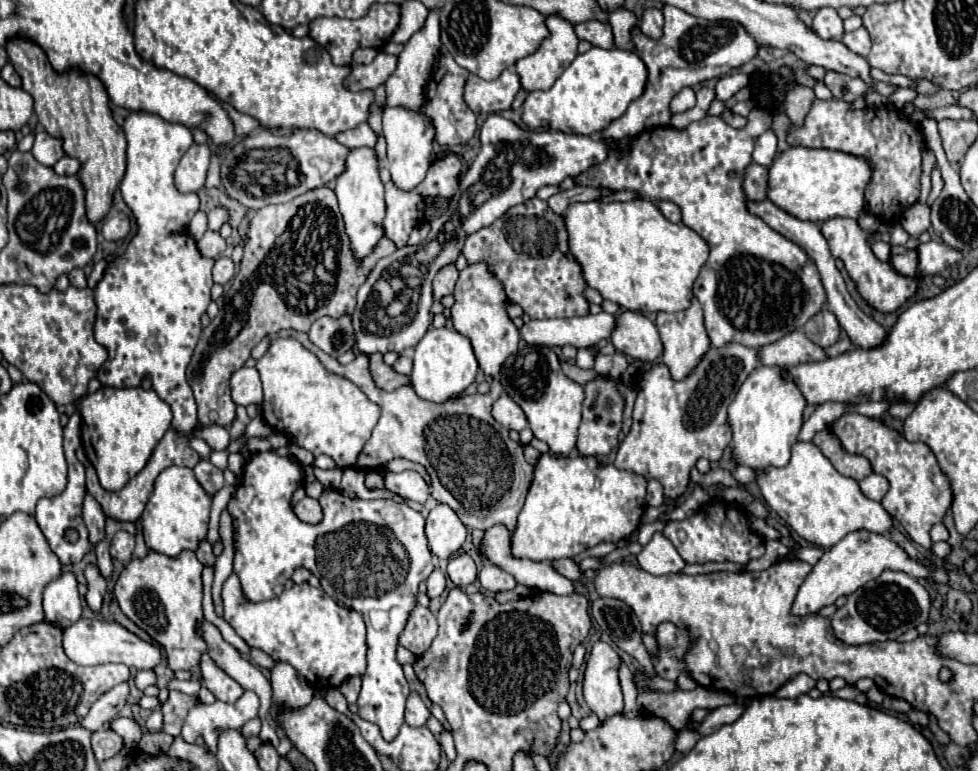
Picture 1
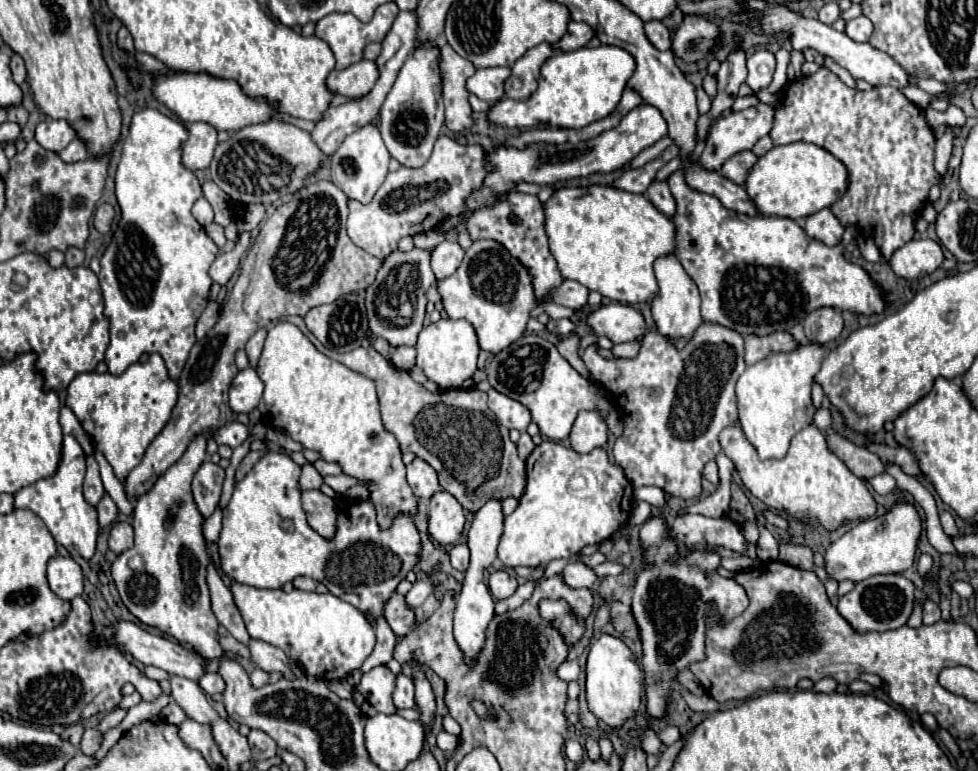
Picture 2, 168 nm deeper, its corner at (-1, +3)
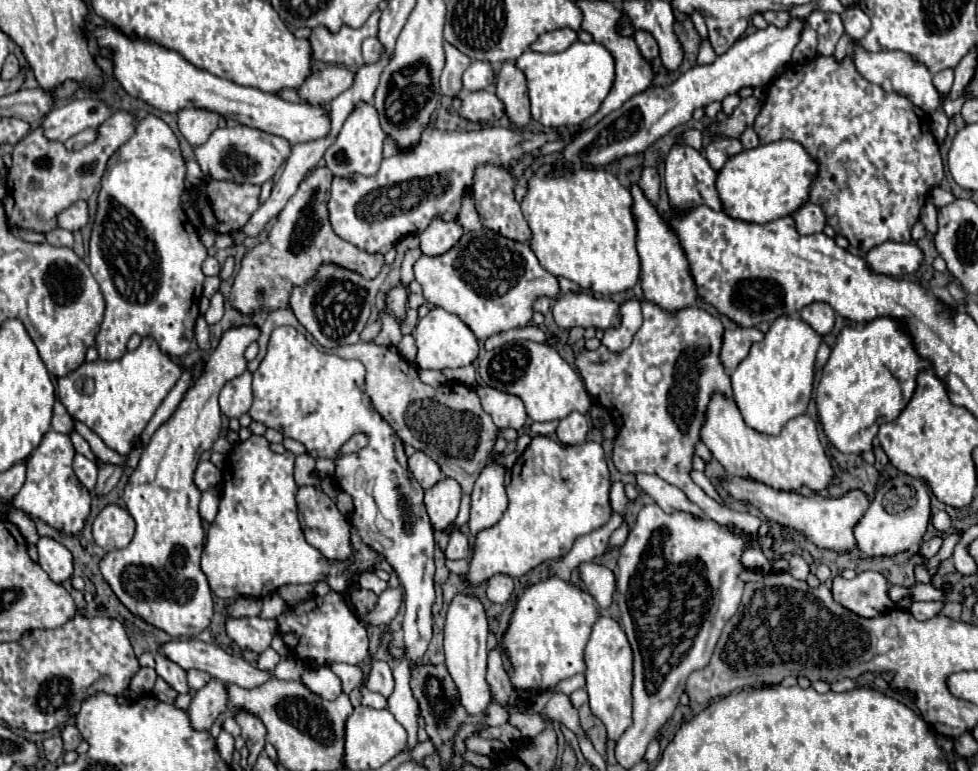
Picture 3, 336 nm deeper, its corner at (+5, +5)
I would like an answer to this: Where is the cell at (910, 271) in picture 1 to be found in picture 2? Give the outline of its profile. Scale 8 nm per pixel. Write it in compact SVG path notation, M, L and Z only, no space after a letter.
M821 67L809 77L799 77L785 87L785 95L775 109L775 123L769 135L775 145L795 141L815 143L843 161L849 171L849 189L831 207L831 211L845 227L859 225L863 235L873 237L885 261L889 261L897 249L913 239L913 225L921 217L921 209L927 203L927 193L931 185L941 183L941 175L933 169L935 135L925 119L925 111L913 105L895 87L873 87L871 91L849 89L827 67Z

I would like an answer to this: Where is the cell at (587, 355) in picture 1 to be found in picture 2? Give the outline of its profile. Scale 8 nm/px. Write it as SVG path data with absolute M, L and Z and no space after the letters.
M703 323L685 349L677 351L665 337L649 331L641 341L641 351L635 359L607 361L599 355L597 343L583 351L583 363L591 371L591 377L603 383L611 393L619 393L623 407L625 431L615 441L613 457L623 467L633 487L657 485L665 493L681 499L693 499L701 493L701 471L707 461L715 459L721 451L719 433L725 427L737 423L735 405L735 383L745 371L745 341L733 329Z

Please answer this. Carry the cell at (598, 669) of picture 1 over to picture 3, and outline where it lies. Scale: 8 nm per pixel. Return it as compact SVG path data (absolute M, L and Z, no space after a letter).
M599 617L593 625L591 639L585 647L585 663L587 663L587 693L589 693L589 707L595 717L599 717L607 727L607 737L617 741L625 729L631 725L631 683L633 683L633 651L625 637L621 625L611 617Z

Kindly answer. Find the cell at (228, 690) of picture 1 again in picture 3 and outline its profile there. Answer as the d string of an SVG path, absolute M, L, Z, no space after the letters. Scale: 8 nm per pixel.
M187 671L187 683L189 683L189 689L193 693L199 691L201 687L205 687L209 679L211 679L211 675L205 671Z

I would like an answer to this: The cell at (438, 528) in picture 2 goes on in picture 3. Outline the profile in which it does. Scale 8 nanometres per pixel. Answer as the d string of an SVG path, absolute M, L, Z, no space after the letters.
M443 477L429 491L425 491L425 507L435 531L441 531L455 521L459 501L461 501L461 487L455 479L449 477Z

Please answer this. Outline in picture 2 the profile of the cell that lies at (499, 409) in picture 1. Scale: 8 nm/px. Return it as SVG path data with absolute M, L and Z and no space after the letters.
M489 389L489 409L495 413L497 421L507 429L525 431L525 427L531 423L531 413L525 405L495 389Z

